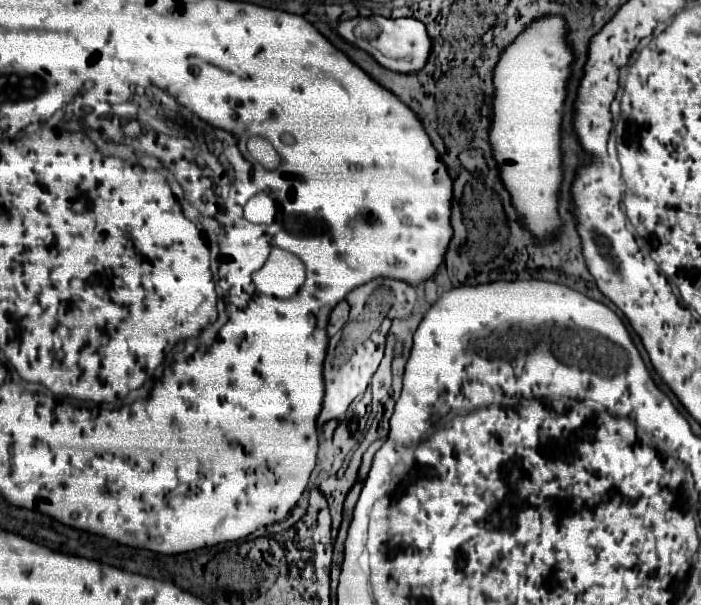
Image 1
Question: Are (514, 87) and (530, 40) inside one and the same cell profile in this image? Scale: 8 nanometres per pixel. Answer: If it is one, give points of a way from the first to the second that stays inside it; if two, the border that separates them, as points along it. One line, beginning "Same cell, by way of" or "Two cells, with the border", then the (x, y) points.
Same cell, by way of (517, 64)

